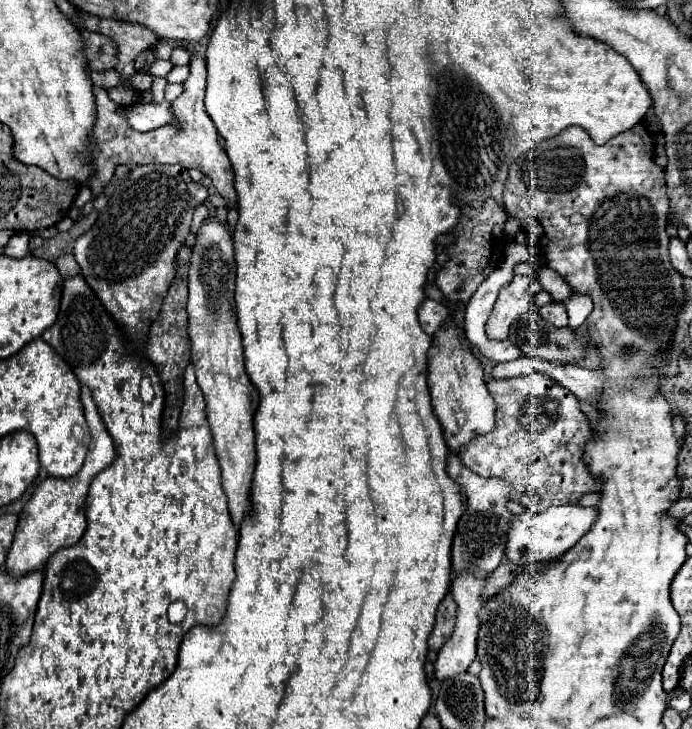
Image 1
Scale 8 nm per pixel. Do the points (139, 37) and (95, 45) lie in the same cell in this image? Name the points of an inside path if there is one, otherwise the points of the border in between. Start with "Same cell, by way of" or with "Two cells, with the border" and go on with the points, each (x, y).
Two cells, with the border (82, 29), (102, 33), (102, 35), (107, 35), (115, 41), (117, 45), (117, 63), (115, 68)

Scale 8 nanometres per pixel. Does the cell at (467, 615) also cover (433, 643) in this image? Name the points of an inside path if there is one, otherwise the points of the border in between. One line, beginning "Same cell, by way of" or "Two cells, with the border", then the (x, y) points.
Two cells, with the border (438, 652), (442, 645), (452, 636), (457, 621), (458, 604), (451, 592), (449, 592)

